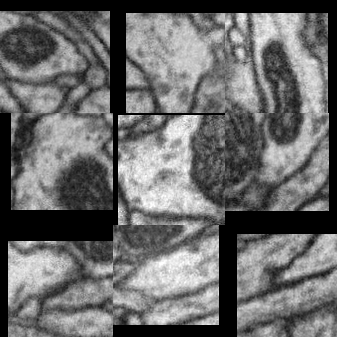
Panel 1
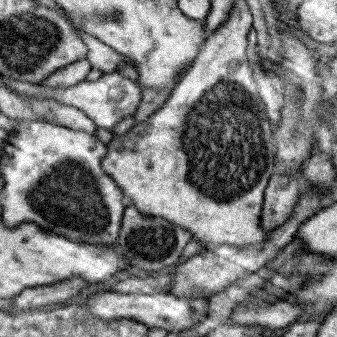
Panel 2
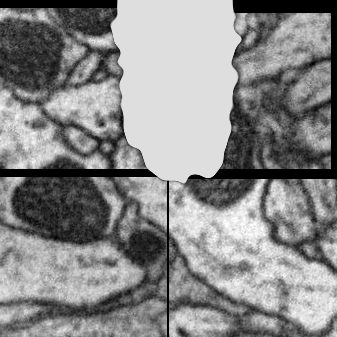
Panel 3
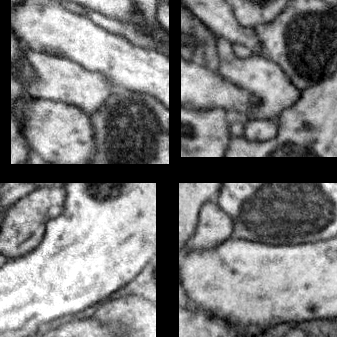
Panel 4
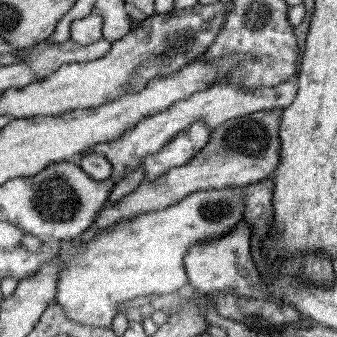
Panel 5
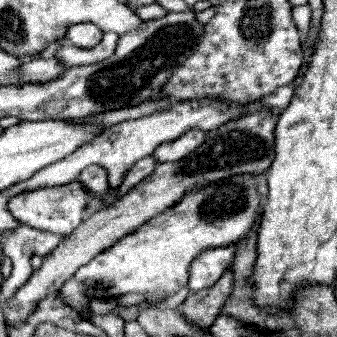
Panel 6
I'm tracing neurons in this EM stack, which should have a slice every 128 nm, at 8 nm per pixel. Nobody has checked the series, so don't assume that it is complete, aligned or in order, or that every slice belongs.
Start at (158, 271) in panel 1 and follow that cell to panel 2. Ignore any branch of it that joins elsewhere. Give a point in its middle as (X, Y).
(205, 274)

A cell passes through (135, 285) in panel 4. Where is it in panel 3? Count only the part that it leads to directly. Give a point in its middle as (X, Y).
(180, 286)

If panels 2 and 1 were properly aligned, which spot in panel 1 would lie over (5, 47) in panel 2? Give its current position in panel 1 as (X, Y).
(3, 57)

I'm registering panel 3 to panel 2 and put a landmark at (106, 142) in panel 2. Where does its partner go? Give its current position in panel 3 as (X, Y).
(105, 149)

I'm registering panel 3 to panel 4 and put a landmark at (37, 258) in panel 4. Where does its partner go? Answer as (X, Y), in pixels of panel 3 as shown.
(286, 254)

